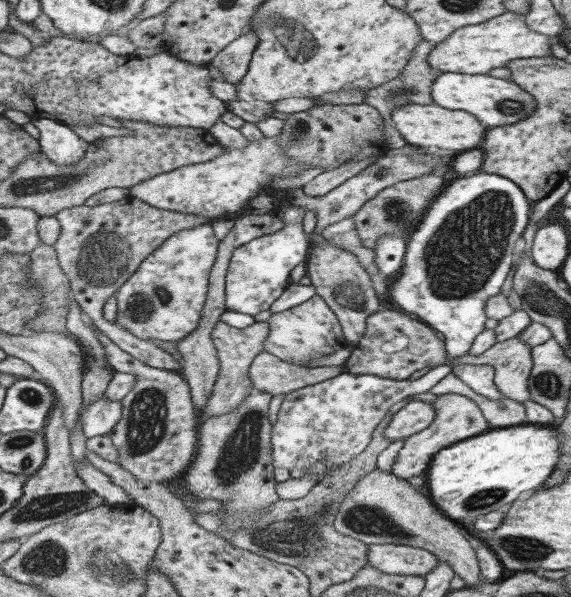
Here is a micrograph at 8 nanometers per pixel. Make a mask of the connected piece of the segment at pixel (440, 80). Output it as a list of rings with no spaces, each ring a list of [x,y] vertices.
[[[441,72],[433,79],[430,87],[431,100],[439,107],[461,110],[475,116],[482,126],[487,128],[517,123],[529,113],[533,113],[533,96],[522,90],[511,80],[503,80],[485,75]]]

